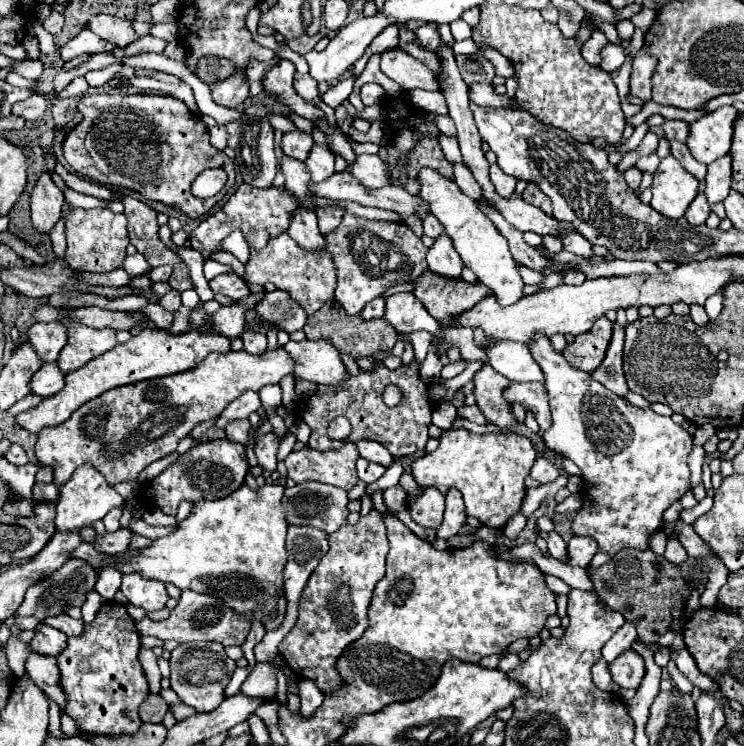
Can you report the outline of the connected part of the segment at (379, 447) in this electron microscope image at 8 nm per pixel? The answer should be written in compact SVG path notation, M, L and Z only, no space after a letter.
M361 440L357 442L357 450L361 454L361 458L375 462L375 464L383 464L383 466L391 466L393 464L393 456L387 452L387 448L383 448L383 444L373 442L373 440Z

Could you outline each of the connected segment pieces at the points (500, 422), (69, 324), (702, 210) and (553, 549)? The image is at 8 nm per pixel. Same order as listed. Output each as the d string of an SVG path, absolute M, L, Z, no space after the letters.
M485 364L475 376L473 376L473 394L477 398L477 406L485 414L489 422L493 422L499 428L511 428L515 426L515 418L507 402L503 400L501 392L509 386L509 380L505 376L499 376L489 364Z
M61 308L61 324L65 324L67 332L69 332L69 340L67 346L63 346L59 358L57 358L57 366L63 374L73 372L77 368L81 368L85 362L89 362L91 358L105 354L109 348L117 346L117 330L113 328L89 328L83 322L75 322L71 320L71 310L73 308Z
M697 194L695 204L691 204L689 210L685 212L685 218L687 218L689 224L693 224L693 226L703 226L705 220L709 218L709 214L711 214L711 210L709 210L709 204L707 204L705 194Z
M551 530L551 532L537 532L537 536L539 538L543 538L545 542L547 542L547 546L549 546L549 552L551 552L551 556L553 558L557 558L557 560L561 560L561 562L565 562L567 560L567 546L565 546L565 542L563 542L563 538L555 532L555 530Z

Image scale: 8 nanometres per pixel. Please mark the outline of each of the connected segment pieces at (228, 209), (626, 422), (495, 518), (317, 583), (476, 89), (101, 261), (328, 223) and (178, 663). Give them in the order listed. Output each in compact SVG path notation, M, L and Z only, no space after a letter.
M241 184L235 194L209 218L205 218L193 232L191 232L191 248L199 250L203 258L209 258L211 252L219 250L219 242L233 232L235 228L241 228L245 234L245 240L251 248L263 248L269 238L281 234L289 226L289 216L297 208L297 202L293 200L291 192L285 188L251 188L251 184Z
M537 336L535 342L529 344L535 360L543 368L545 374L545 388L549 394L553 424L543 434L543 440L547 448L563 454L565 458L573 460L583 478L583 506L575 512L571 530L575 536L591 536L595 538L599 550L607 552L609 556L615 556L623 548L639 548L649 550L651 536L661 528L663 524L663 512L683 496L683 492L689 488L689 466L687 458L693 448L691 434L675 424L671 418L659 416L651 412L651 408L641 410L627 402L625 398L609 392L593 380L587 372L575 370L567 364L567 360L555 352L549 344L549 338Z
M463 428L443 432L439 448L411 464L411 474L421 488L433 486L447 492L455 486L465 500L467 514L477 518L483 526L503 528L507 518L521 510L525 496L525 478L537 458L531 440L517 432L499 434L471 434Z
M369 512L369 514L367 514L367 516L363 516L363 518L361 518L355 526L347 524L347 526L339 528L337 532L333 532L333 534L329 536L329 544L331 544L329 552L321 558L319 566L313 570L313 574L311 574L311 578L309 578L307 586L303 588L303 594L301 594L301 598L299 598L299 618L297 618L295 626L291 628L291 632L289 632L289 634L283 638L283 642L279 644L279 654L283 656L285 664L289 664L289 666L291 666L291 670L293 670L299 678L311 678L311 680L315 680L315 682L317 682L317 686L319 686L325 694L327 694L327 692L331 692L335 686L339 686L339 674L337 674L337 670L335 670L335 660L339 658L339 654L343 652L343 648L345 648L347 644L351 644L353 640L357 640L357 638L365 632L365 628L367 628L367 608L369 608L369 602L371 602L371 594L373 594L375 584L383 578L383 572L385 572L385 556L387 556L387 530L383 528L383 516L381 516L379 512Z
M471 84L469 98L477 106L485 106L485 108L521 108L519 100L509 98L507 94L497 94L491 84Z
M71 208L71 214L67 216L65 222L65 234L67 234L65 260L69 266L75 266L77 270L109 272L121 268L123 260L127 258L125 248L129 240L127 240L127 220L123 214L113 214L103 208L93 210Z
M317 208L315 214L317 214L317 220L319 220L319 230L323 234L329 234L339 226L345 212L339 210L339 208Z
M199 642L199 644L179 644L171 652L171 688L177 692L183 704L193 706L197 712L211 712L223 700L223 690L229 684L237 664L225 654L223 644Z

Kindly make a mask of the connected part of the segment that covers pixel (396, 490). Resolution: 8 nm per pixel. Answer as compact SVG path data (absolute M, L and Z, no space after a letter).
M393 486L393 488L387 488L383 490L383 498L385 498L385 518L387 516L397 516L397 512L401 510L407 510L407 494L403 492L401 486Z

